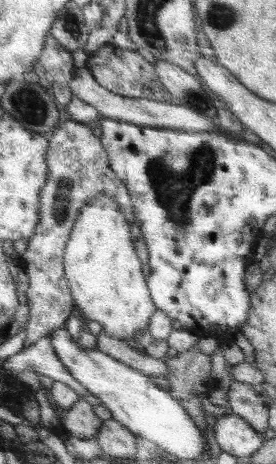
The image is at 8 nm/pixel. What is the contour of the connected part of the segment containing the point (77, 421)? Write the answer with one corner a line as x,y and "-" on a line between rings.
81,400
74,408
69,410
69,416
64,419
63,425
68,435
90,440
99,436
105,423
94,412
92,403

